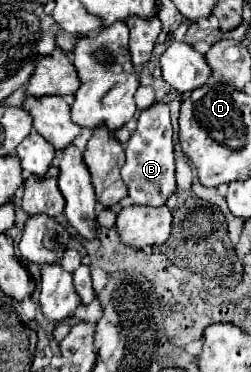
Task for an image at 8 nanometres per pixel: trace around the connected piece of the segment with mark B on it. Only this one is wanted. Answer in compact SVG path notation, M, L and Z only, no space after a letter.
M156 102L152 108L144 110L138 116L138 128L124 144L124 150L126 150L126 164L122 172L132 202L146 206L164 206L170 194L176 192L172 124L170 124L170 110L166 104Z

